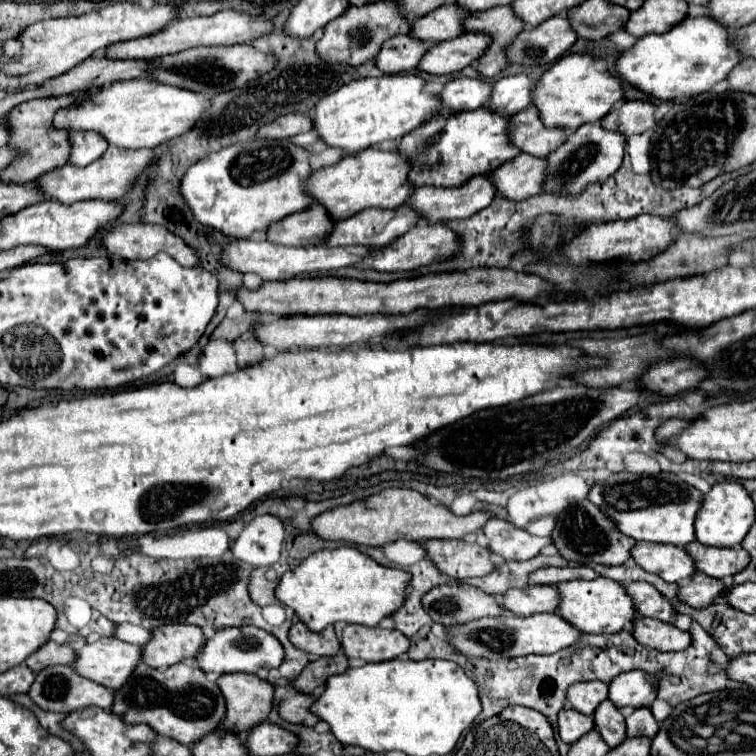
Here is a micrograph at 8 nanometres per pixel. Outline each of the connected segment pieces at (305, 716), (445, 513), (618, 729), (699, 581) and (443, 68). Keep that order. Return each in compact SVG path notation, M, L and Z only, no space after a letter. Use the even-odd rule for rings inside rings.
M287 695L281 703L279 703L279 717L285 719L287 723L299 723L305 727L315 727L319 723L319 719L315 719L315 715L309 713L311 703L315 701L313 695Z
M383 489L381 493L369 495L365 499L357 499L349 505L335 507L333 511L325 511L311 521L311 529L317 537L327 541L347 541L357 545L373 545L381 547L385 543L393 543L399 539L405 541L423 541L423 539L461 539L467 533L475 533L489 519L489 513L475 511L465 517L453 515L447 507L431 503L427 497L419 495L413 489ZM419 533L419 535L405 535Z
M609 699L603 701L595 709L593 719L595 719L595 729L601 733L603 741L609 747L617 747L619 743L623 743L623 737L625 737L625 719L623 719L619 709Z
M695 571L689 581L681 583L677 595L689 607L703 609L711 605L723 591L725 591L725 585L721 581L711 579L709 575L703 575L701 571Z
M467 31L455 39L433 45L427 57L421 59L419 69L425 73L435 73L435 75L457 73L463 67L471 65L475 59L479 59L487 51L489 45L491 45L489 35Z

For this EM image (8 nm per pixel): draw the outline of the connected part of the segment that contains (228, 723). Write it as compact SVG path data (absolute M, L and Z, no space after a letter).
M225 673L217 679L227 711L219 729L245 733L267 719L273 701L273 685L251 673Z

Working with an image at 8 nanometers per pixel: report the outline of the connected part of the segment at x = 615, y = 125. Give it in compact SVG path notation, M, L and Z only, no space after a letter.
M623 101L607 117L601 119L601 125L619 131L623 135L635 135L635 133L645 133L647 129L655 127L655 105L651 101Z

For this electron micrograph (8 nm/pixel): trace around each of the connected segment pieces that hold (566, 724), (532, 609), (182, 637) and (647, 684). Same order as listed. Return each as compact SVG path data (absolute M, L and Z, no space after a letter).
M575 709L559 711L559 737L561 737L561 741L571 745L571 743L575 743L575 739L581 739L591 729L593 729L591 717L581 715Z
M529 585L523 589L509 589L503 593L501 607L515 615L531 615L543 611L555 611L559 603L559 591L553 585Z
M169 623L163 627L155 627L151 631L151 639L143 645L141 657L145 665L163 669L193 657L195 651L203 647L203 643L205 643L205 637L199 627Z
M627 671L609 683L609 699L617 707L649 707L657 697L657 679L643 671Z

